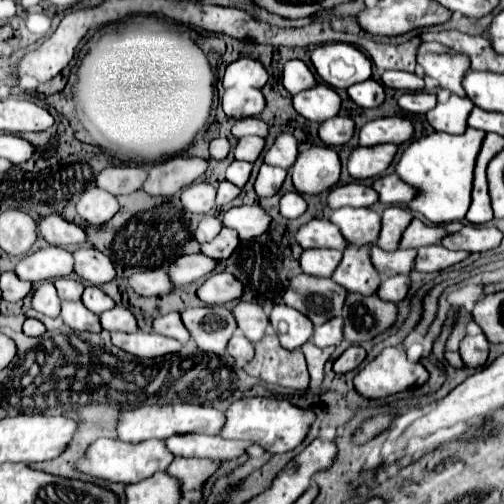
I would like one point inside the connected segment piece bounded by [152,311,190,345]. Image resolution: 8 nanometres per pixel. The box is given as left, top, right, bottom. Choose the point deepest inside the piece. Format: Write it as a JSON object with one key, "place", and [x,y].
{"place":[170,324]}

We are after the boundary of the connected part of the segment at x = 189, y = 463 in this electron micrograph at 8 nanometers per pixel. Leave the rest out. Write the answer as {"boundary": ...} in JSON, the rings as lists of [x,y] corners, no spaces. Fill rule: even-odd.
{"boundary":[[[176,457],[168,465],[166,473],[172,475],[174,479],[178,479],[182,501],[198,501],[202,497],[204,481],[210,475],[214,475],[216,469],[218,469],[218,465],[214,465],[214,461],[210,461],[210,459]]]}

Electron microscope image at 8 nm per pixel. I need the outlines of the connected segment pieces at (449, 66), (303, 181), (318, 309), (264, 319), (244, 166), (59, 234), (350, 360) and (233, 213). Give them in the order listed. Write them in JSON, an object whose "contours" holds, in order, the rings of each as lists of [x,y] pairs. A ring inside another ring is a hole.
{"contours":[[[[422,43],[416,51],[416,61],[424,67],[428,77],[440,83],[442,89],[466,95],[462,89],[462,77],[470,67],[470,59],[466,55],[448,51],[440,43]]],[[[310,147],[298,153],[296,163],[290,167],[294,187],[300,193],[322,193],[340,179],[340,159],[330,147]]],[[[296,275],[282,299],[286,305],[304,313],[314,325],[320,325],[332,317],[338,317],[342,311],[342,303],[346,297],[346,289],[334,283],[332,279],[312,277],[312,275]]],[[[236,301],[232,307],[232,315],[238,323],[238,329],[252,341],[260,341],[264,337],[264,331],[268,327],[268,315],[264,309],[256,303],[246,303],[246,301]]],[[[232,161],[228,171],[226,171],[226,179],[238,187],[244,187],[248,177],[250,177],[250,171],[252,171],[252,163],[246,163],[246,161]]],[[[46,215],[40,219],[40,235],[50,245],[82,245],[86,241],[84,231],[60,215]]],[[[352,345],[334,361],[334,371],[338,371],[338,373],[352,371],[364,361],[364,357],[366,357],[366,351],[360,345]]],[[[242,205],[242,207],[228,209],[224,213],[222,225],[230,227],[230,229],[236,229],[236,233],[240,235],[240,239],[252,239],[252,237],[262,235],[268,229],[270,217],[258,205],[254,205],[254,207]]]]}

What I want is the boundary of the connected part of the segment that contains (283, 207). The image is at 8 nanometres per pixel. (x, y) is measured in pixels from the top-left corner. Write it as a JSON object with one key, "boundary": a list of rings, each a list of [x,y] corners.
{"boundary":[[[288,191],[282,193],[280,197],[280,215],[286,219],[296,219],[306,211],[306,201],[302,199],[300,193],[296,191]]]}

